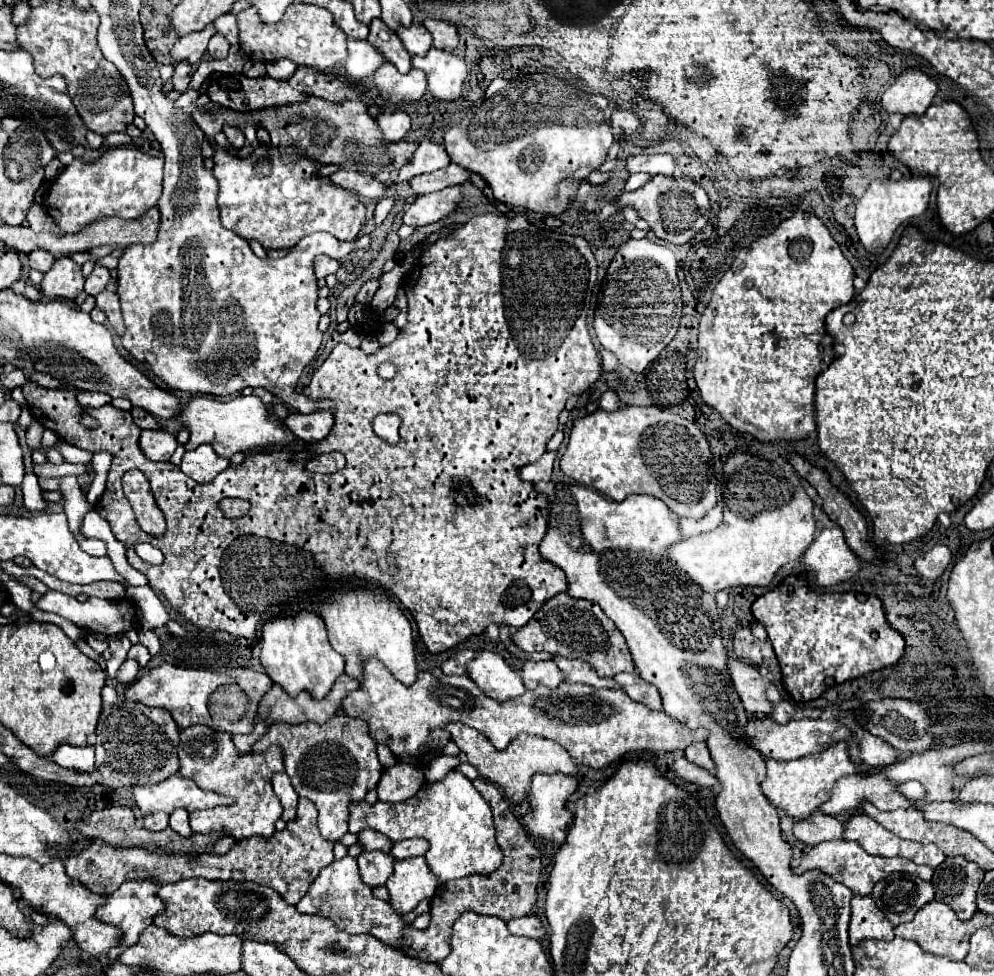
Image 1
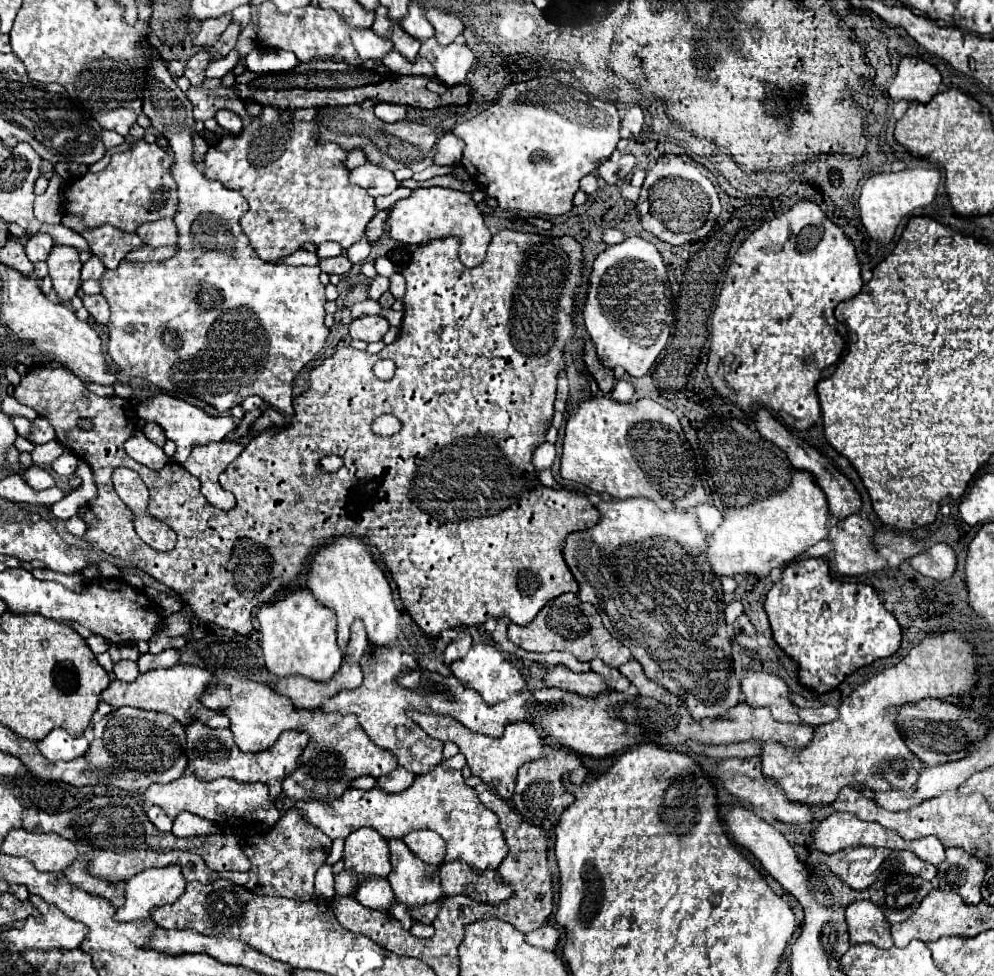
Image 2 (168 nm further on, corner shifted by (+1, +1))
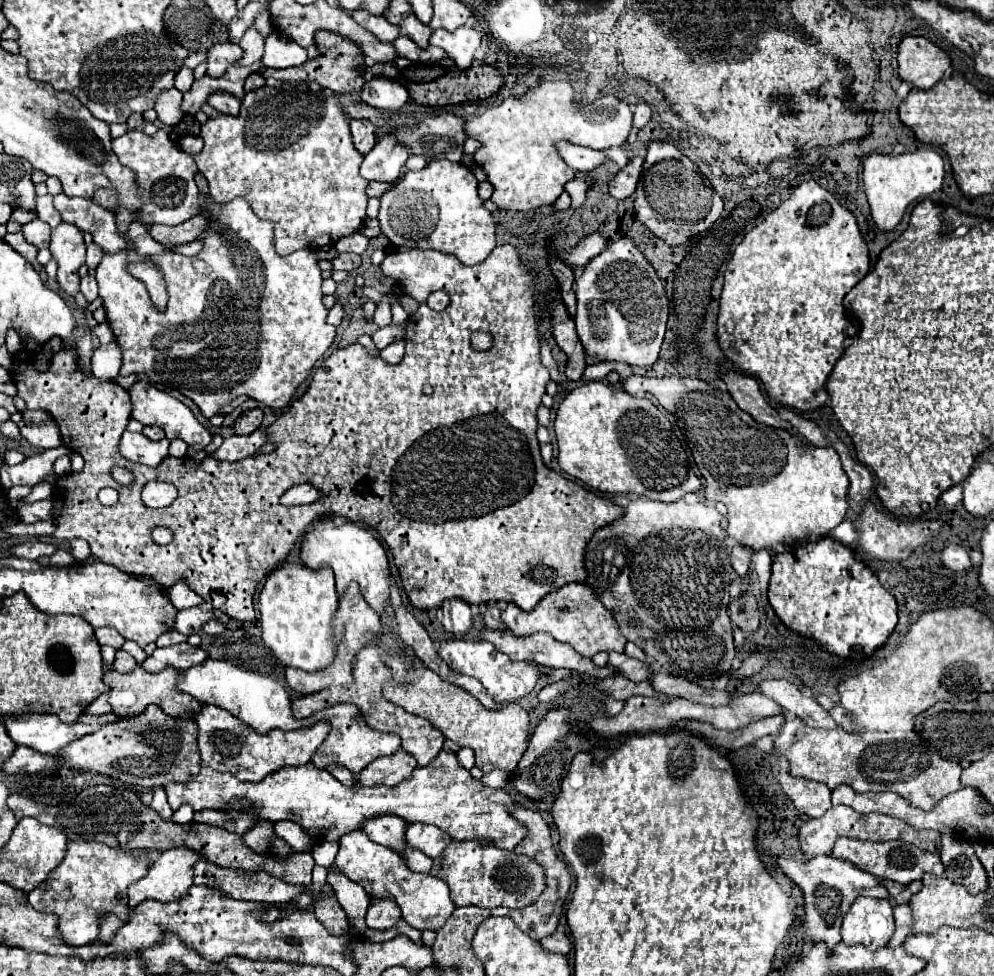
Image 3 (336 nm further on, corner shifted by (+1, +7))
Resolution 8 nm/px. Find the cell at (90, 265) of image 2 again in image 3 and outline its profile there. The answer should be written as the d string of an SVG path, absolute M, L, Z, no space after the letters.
M90 244L90 246L88 246L88 252L86 252L86 266L88 266L88 268L96 268L96 266L100 264L102 256L104 256L104 252L100 250L100 246Z

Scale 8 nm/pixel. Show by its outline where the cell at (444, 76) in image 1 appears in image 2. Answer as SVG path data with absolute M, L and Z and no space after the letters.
M436 38L424 40L418 52L420 58L426 58L428 62L434 64L436 68L436 76L442 84L446 86L456 86L456 84L464 84L466 74L472 68L474 62L474 54L470 48L466 48L464 44L448 44L448 46L440 46L436 42Z

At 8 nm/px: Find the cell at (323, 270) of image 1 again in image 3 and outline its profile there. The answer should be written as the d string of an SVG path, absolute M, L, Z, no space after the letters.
M338 254L334 260L334 270L346 270L346 272L352 272L360 266L360 256L358 254Z

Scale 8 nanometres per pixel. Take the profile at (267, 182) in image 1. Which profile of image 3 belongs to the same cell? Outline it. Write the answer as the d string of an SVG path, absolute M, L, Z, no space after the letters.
M310 84L262 86L246 92L238 116L218 114L202 124L200 136L204 148L194 156L200 172L208 180L210 196L216 202L232 202L232 198L244 198L256 216L274 224L274 246L280 256L288 256L300 248L318 250L322 246L334 246L340 238L358 232L366 220L366 186L368 180L360 176L360 152L352 144L350 120L344 108L338 104L338 96L332 90L312 90Z

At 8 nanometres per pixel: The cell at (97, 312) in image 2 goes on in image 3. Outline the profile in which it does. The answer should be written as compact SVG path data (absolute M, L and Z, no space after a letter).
M86 274L82 278L82 284L80 284L80 292L86 296L88 302L96 300L98 298L98 284L96 284L96 278L92 274Z

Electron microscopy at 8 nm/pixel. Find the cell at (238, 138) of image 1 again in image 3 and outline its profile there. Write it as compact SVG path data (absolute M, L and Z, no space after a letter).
M214 92L214 94L210 94L210 96L208 96L208 104L210 104L212 108L216 108L218 112L222 112L222 114L232 114L232 116L236 116L238 110L240 110L240 100L234 98L234 96L228 94L228 92Z

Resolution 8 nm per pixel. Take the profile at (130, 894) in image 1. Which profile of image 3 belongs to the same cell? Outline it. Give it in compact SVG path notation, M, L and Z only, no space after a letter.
M172 848L162 852L150 872L128 888L130 910L134 910L144 900L180 900L192 886L194 864L198 860L200 854L188 848Z

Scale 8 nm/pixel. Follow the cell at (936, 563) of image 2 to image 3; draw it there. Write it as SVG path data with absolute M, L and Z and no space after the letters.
M956 544L946 546L946 548L942 550L942 562L944 562L944 566L948 566L948 568L952 568L952 570L968 570L968 568L972 566L966 548L956 546Z

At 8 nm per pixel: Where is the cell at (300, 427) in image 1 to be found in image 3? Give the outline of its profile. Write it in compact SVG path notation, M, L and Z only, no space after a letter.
M254 408L250 412L244 412L234 424L232 424L232 430L236 436L248 436L252 434L254 430L258 430L262 426L262 420L264 420L264 414L260 408Z

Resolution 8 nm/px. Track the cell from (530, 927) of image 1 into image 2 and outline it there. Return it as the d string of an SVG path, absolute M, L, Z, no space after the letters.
M544 924L538 930L526 932L524 938L532 946L538 946L538 948L544 948L544 950L554 950L556 942L558 942L558 930L554 930L550 924Z

